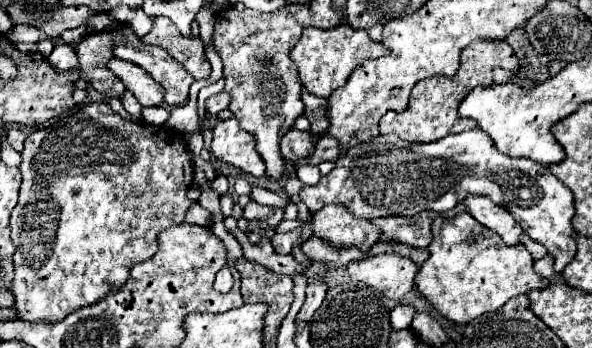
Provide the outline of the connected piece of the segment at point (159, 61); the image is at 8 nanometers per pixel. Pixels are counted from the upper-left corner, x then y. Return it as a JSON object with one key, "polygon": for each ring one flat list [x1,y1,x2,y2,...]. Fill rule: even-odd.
{"polygon":[[114,26,116,42,112,52,116,58,128,60,140,68,144,68,156,82,160,82,166,90,164,102,168,106,182,106,188,100,188,88,194,78,176,62,164,48,144,44,136,34,120,34,120,26]]}

